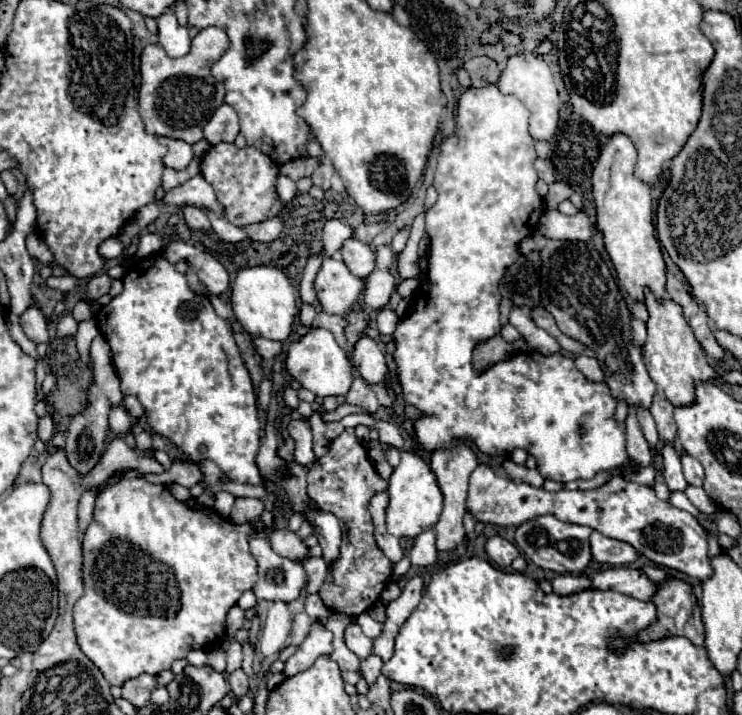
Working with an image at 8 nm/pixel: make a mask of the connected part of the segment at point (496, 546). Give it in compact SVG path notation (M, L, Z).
M492 537L492 539L488 539L488 543L486 543L486 553L488 553L488 557L496 563L496 565L500 565L500 567L510 567L510 563L516 559L516 557L520 557L520 551L516 549L516 545L514 543L510 543L510 541L506 541L506 539L502 539L502 537Z

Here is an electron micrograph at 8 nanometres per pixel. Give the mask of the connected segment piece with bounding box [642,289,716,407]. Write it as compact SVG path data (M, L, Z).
M646 289L646 309L650 313L650 319L648 319L648 339L642 351L644 351L648 373L674 407L692 405L696 397L696 387L704 381L714 379L716 371L710 367L708 357L700 347L700 343L696 341L678 303L668 299L658 301L652 295L652 291Z

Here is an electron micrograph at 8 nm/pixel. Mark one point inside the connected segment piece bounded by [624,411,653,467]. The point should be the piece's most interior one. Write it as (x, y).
(637, 447)

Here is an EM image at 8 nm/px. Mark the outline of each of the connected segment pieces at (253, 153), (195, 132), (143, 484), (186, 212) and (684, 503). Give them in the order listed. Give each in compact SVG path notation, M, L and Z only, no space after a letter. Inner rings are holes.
M218 143L202 159L202 175L214 187L218 201L226 207L226 219L234 225L258 223L278 217L282 201L276 193L278 165L254 147L238 149L234 143Z
M218 27L202 29L194 39L190 53L178 59L166 55L160 45L146 45L140 57L138 107L150 135L182 139L190 145L204 137L204 125L214 109L224 103L224 87L210 75L210 65L228 49L228 35Z
M126 471L116 485L108 487L106 491L102 491L98 495L96 509L94 509L94 519L88 525L88 529L84 533L84 543L82 543L82 547L84 547L82 577L84 577L86 593L74 605L74 627L76 627L80 649L104 673L104 677L108 679L110 685L122 687L128 679L140 677L142 673L158 675L160 671L170 669L170 665L176 659L186 659L186 655L188 655L190 649L206 649L210 643L214 643L220 637L224 637L228 609L234 607L236 601L240 599L240 595L244 591L252 589L254 583L258 581L258 563L254 561L254 555L250 553L250 545L248 545L248 539L250 539L252 533L256 533L256 529L254 529L252 523L236 525L230 519L220 517L214 509L206 509L206 507L188 509L182 501L178 501L178 499L172 497L172 493L170 493L170 489L166 485L148 483L148 481L144 481L140 477L138 471Z
M184 207L182 209L182 219L192 231L202 231L202 233L212 233L212 225L208 215L198 209L198 207Z
M676 491L676 493L672 493L670 495L670 501L672 501L672 505L674 507L678 507L678 509L684 509L684 511L688 511L688 513L692 513L696 519L700 519L702 515L700 515L700 511L688 501L688 497L684 495L684 493L680 493L680 491Z

